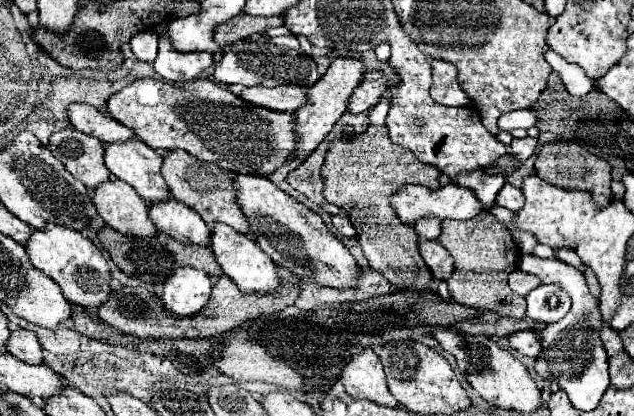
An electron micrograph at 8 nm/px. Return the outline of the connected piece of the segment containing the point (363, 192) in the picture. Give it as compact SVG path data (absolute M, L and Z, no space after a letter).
M368 127L364 133L352 139L340 139L330 145L322 175L326 181L326 201L342 207L348 213L370 267L378 269L396 287L408 285L414 289L430 289L434 277L418 253L418 237L412 225L402 223L394 213L390 207L390 195L404 183L438 189L440 171L434 165L418 161L408 149L392 143L386 127Z

